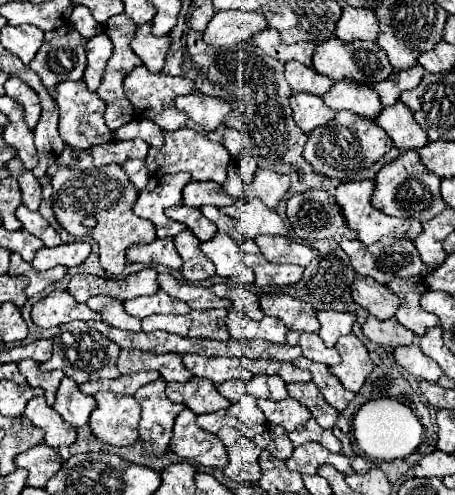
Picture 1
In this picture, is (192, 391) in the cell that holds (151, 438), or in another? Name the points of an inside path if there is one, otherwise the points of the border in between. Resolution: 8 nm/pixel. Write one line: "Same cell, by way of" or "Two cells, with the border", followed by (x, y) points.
Two cells, with the border (167, 382), (167, 387), (165, 390), (166, 397), (168, 397), (168, 399), (170, 399), (172, 403), (179, 403), (185, 405), (185, 408)

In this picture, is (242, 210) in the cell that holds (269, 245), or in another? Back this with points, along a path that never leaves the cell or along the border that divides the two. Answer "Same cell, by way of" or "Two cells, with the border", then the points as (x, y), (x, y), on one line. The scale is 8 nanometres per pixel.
Two cells, with the border (254, 240), (256, 237), (259, 237), (260, 235), (287, 236)

